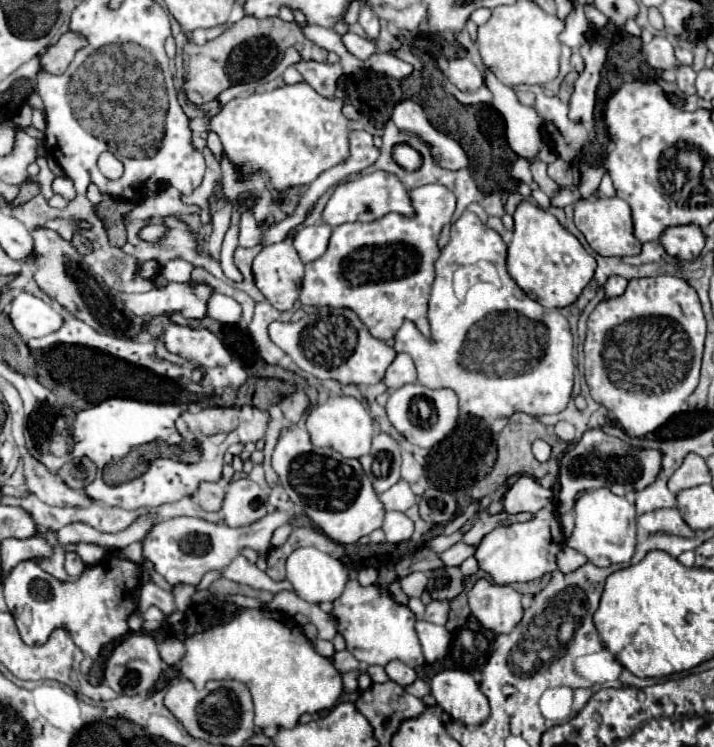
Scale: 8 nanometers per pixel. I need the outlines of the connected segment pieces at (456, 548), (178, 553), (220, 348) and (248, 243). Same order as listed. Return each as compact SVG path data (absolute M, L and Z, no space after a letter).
M455 543L451 549L447 549L445 553L441 553L439 555L439 559L443 561L443 565L447 565L447 567L459 567L467 557L471 557L475 553L475 547L471 547L469 549L469 545L465 545L465 543Z
M273 511L251 523L247 527L227 527L225 523L209 523L195 517L173 517L167 521L159 521L143 539L143 553L145 559L151 561L169 585L199 585L203 575L213 569L225 569L245 547L251 547L257 553L267 553L271 549L271 535L273 531L287 523L289 515L283 511Z
M169 323L163 343L169 353L197 361L201 367L221 367L231 361L231 353L209 329L191 329Z
M245 211L241 213L241 219L243 223L239 223L239 245L241 247L255 247L259 241L261 241L261 235L263 235L263 229L257 225L257 219L253 217L251 211Z

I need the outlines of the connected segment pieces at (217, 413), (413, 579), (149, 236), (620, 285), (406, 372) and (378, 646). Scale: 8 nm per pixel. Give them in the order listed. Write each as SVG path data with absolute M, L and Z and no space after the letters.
M209 407L199 409L197 413L185 411L181 421L189 427L193 435L215 435L229 433L239 427L239 409L237 407Z
M417 571L417 573L411 573L405 579L401 579L401 587L409 597L419 597L423 593L427 581L429 581L429 573Z
M151 223L145 229L141 229L141 239L145 239L145 241L159 241L161 235L163 235L163 229L165 227L161 223Z
M611 277L605 283L605 299L613 299L613 297L623 295L625 293L625 287L627 287L627 281L623 277Z
M399 353L395 357L395 361L387 367L387 373L383 377L383 383L393 391L399 389L407 383L417 383L417 373L415 373L415 365L413 359L405 353Z
M349 581L343 595L335 601L333 615L337 617L337 629L347 641L347 649L365 665L387 665L393 659L405 665L419 667L425 663L421 647L417 645L415 615L407 605L393 601L389 591L375 585L361 587L357 581Z

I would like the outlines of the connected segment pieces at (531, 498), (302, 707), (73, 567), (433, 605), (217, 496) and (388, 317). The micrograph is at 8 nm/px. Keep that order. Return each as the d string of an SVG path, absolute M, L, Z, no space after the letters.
M521 475L513 487L505 495L505 511L507 513L537 513L553 499L553 493L539 485L537 479L529 475Z
M245 609L227 623L215 625L211 629L187 637L185 639L187 653L179 663L181 677L193 681L197 689L205 687L205 683L213 679L233 679L245 683L255 703L255 725L261 729L269 725L295 727L303 713L319 713L331 709L337 703L339 695L343 693L341 673L333 667L331 659L315 651L315 647L303 635L303 629L297 623L287 623L287 621L295 621L295 619L269 609Z
M65 553L65 571L71 579L79 577L83 571L85 571L85 563L75 555L75 553Z
M431 601L421 619L429 621L429 623L435 623L435 625L445 625L447 613L449 613L449 603L447 601Z
M201 483L197 493L195 493L195 501L205 509L205 511L219 511L221 503L223 503L225 491L219 483Z
M423 185L411 189L411 201L417 211L417 217L413 219L407 219L397 213L389 213L373 223L345 223L335 227L327 253L305 265L305 279L303 279L299 301L303 305L353 309L359 315L359 319L365 323L369 333L383 341L391 339L405 319L411 319L417 325L417 329L427 339L431 339L431 331L427 323L427 301L435 279L435 259L439 257L437 237L443 225L451 223L455 211L455 195L441 185Z

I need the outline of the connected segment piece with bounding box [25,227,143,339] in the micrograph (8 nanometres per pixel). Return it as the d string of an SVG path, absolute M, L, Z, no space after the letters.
M35 227L31 229L33 237L33 255L25 259L25 263L35 269L35 281L37 285L59 305L63 305L67 311L71 311L75 317L91 325L95 331L123 337L123 339L135 339L137 333L143 327L143 319L133 315L103 283L99 275L91 271L91 267L83 261L83 257L77 253L77 249L71 245L71 241L65 241L59 233L47 227Z

